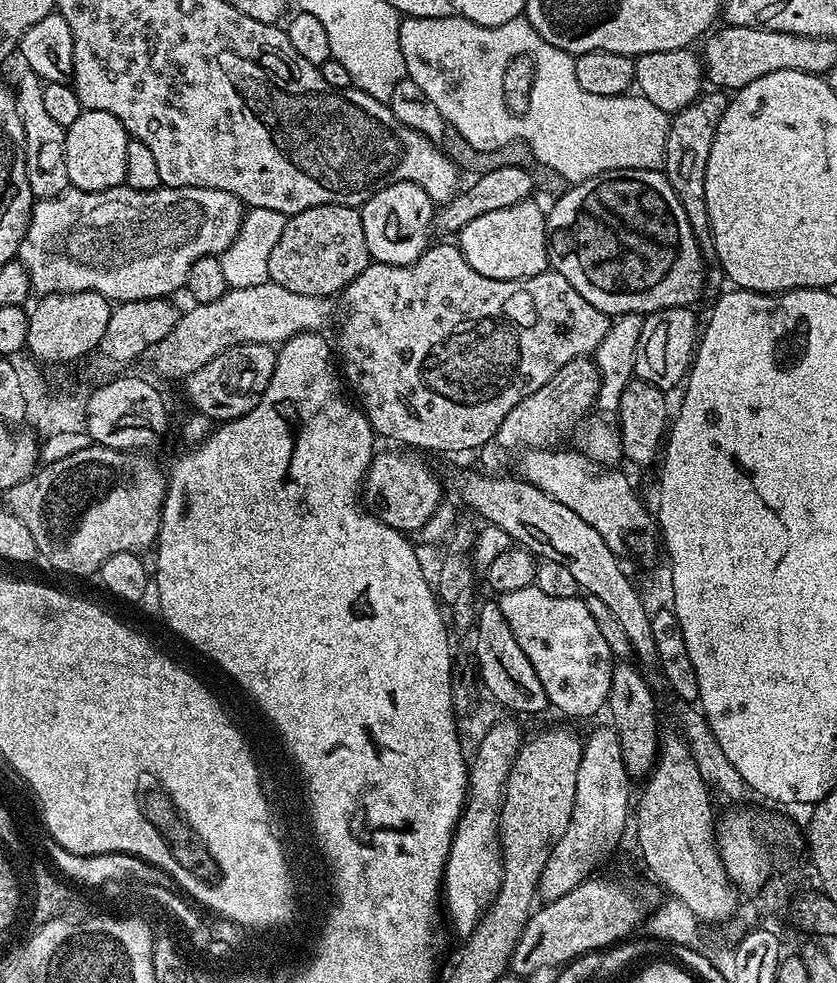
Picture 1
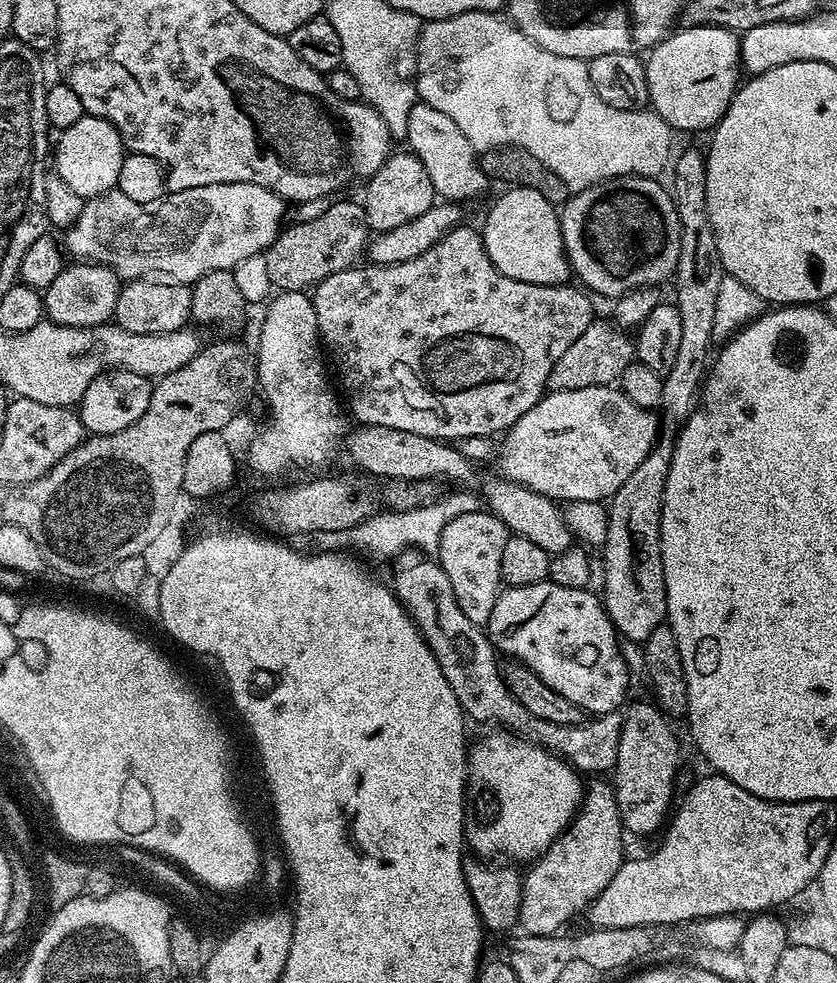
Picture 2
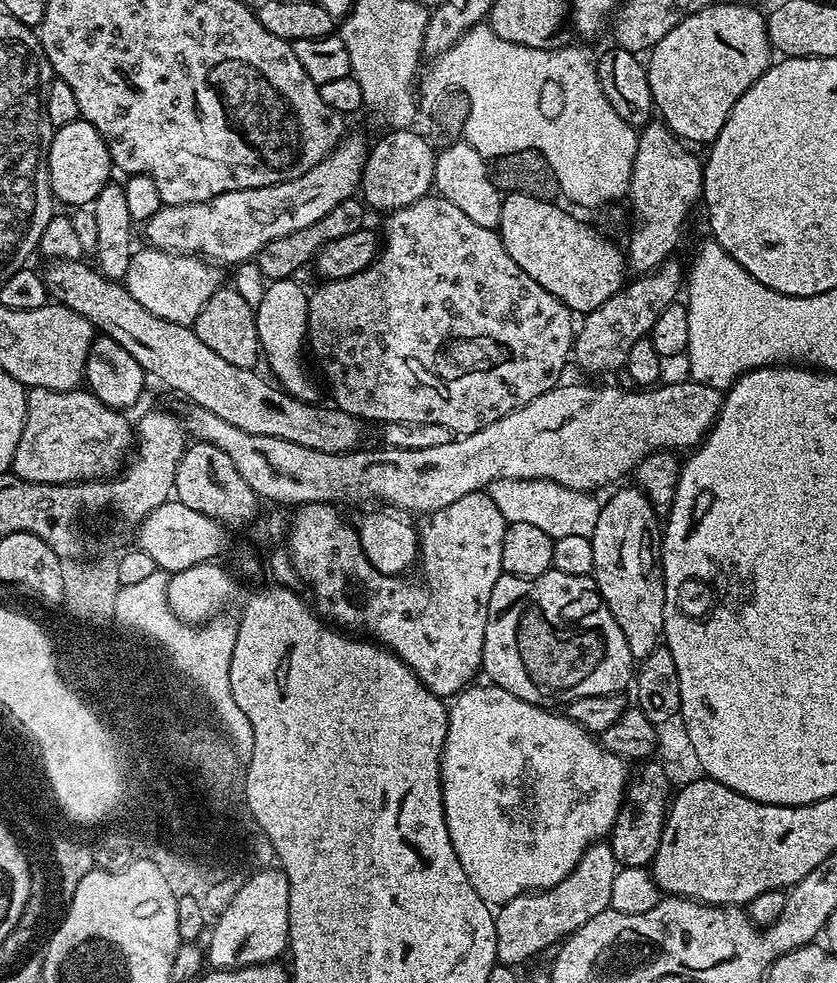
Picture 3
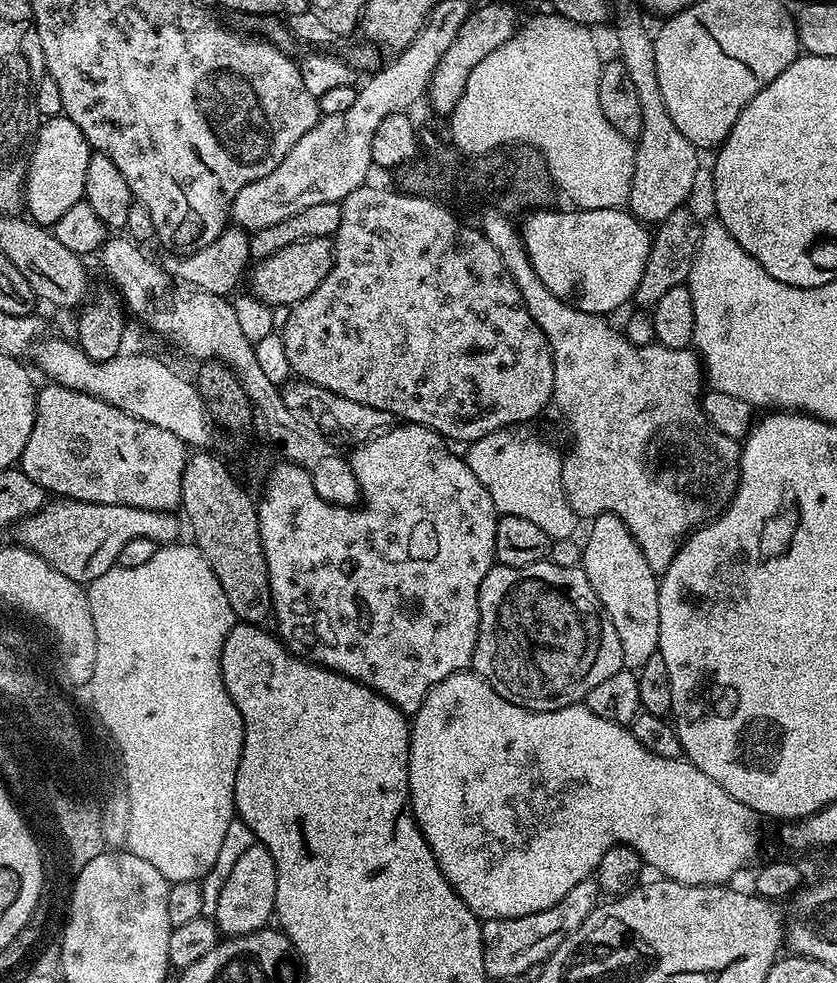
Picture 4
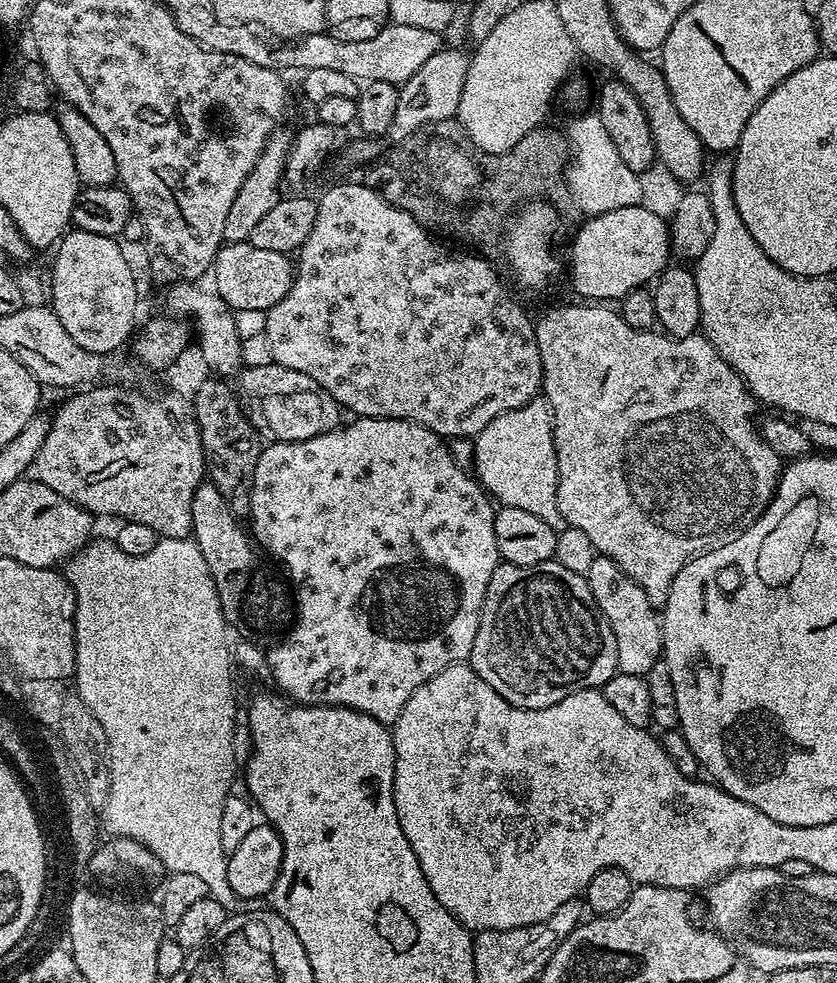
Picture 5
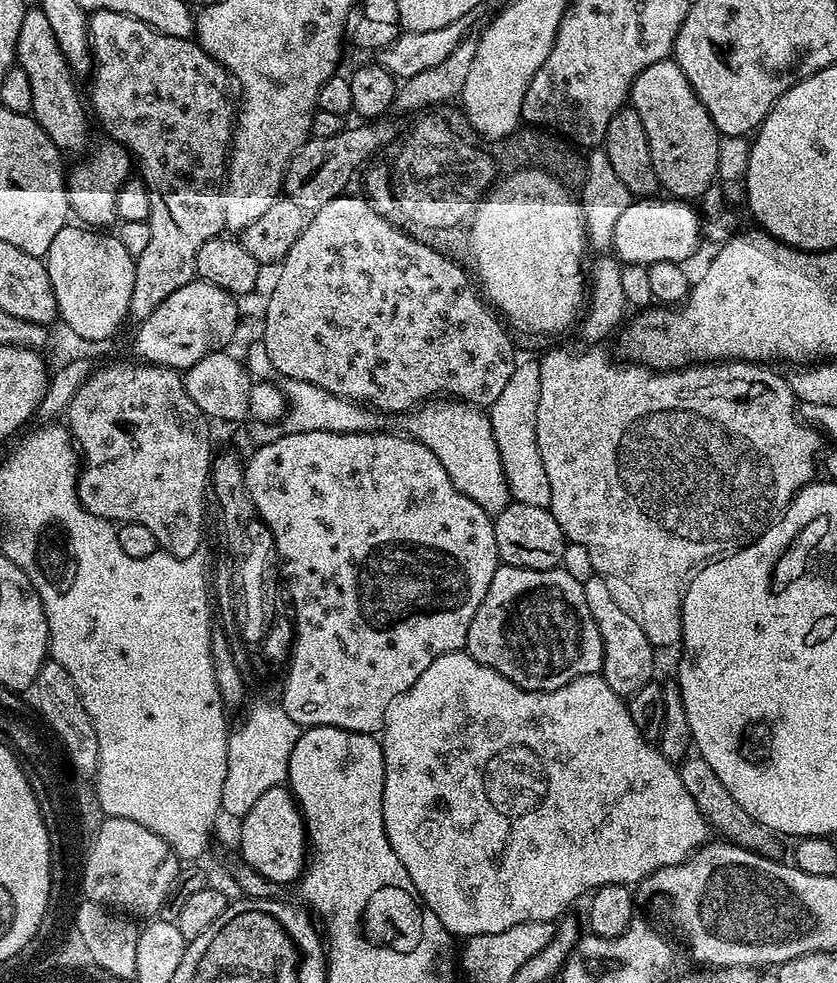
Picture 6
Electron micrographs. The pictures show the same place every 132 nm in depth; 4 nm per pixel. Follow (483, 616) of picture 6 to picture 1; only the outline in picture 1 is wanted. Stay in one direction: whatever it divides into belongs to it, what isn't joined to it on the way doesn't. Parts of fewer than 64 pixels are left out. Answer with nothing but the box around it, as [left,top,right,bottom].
[498,586,614,716]

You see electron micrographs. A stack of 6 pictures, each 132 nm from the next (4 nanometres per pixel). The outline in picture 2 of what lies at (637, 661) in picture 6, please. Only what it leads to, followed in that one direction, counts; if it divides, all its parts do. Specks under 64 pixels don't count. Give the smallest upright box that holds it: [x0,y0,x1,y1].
[602,435,674,645]

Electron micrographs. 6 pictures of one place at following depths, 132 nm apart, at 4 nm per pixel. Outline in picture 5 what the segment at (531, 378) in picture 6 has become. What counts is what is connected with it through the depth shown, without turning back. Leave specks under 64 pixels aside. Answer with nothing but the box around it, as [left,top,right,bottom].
[472,398,568,533]

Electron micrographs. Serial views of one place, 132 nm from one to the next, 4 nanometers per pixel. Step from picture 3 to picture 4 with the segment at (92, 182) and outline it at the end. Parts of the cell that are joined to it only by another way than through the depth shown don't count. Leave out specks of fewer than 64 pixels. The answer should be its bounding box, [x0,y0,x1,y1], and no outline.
[24,116,92,226]

